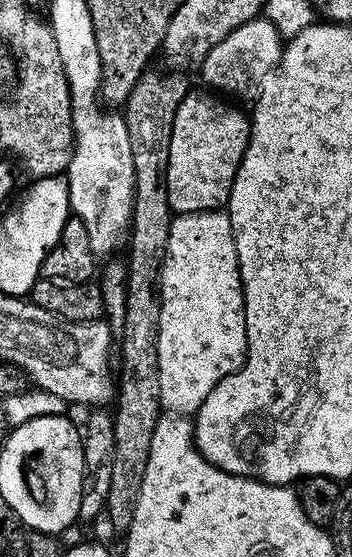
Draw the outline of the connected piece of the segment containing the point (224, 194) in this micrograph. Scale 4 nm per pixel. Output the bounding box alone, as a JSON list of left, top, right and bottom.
[167,92,250,215]

